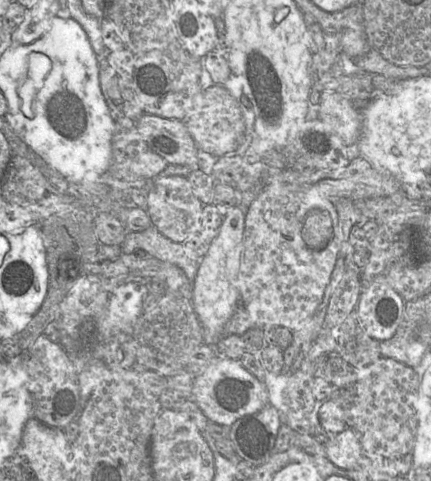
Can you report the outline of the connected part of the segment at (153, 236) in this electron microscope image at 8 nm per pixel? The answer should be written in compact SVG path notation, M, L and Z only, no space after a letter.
M151 226L144 231L127 231L123 244L121 245L124 254L133 254L136 250L144 250L149 257L157 258L164 263L170 263L181 268L188 281L191 283L191 298L195 277L197 275L202 257L195 250L186 247L183 243L173 242L159 232L157 228Z

